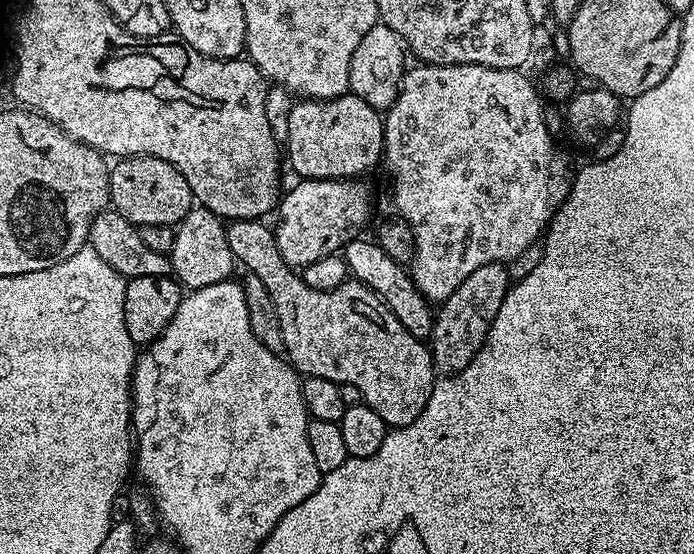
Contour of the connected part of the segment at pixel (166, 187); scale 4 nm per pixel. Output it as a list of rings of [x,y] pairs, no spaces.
[[[129,156],[115,161],[110,172],[110,204],[118,214],[130,223],[146,226],[166,226],[172,228],[194,206],[194,197],[186,178],[170,162],[153,156]]]

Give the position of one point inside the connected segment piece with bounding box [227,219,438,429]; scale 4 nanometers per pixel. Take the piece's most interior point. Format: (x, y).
(347, 334)

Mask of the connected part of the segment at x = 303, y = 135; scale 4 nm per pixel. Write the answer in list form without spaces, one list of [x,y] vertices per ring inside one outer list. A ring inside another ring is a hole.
[[[351,94],[337,100],[293,103],[286,141],[286,164],[305,180],[349,180],[364,175],[384,154],[384,121],[381,113]]]

